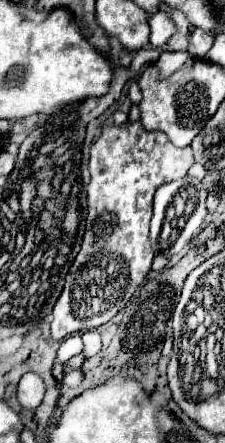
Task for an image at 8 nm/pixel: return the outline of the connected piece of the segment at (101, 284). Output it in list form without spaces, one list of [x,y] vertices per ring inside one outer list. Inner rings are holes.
[[[126,122],[122,126],[104,126],[102,134],[90,146],[90,184],[86,186],[88,192],[88,222],[82,238],[80,252],[70,266],[70,274],[66,274],[64,290],[54,304],[54,320],[52,320],[52,338],[64,340],[70,334],[86,332],[98,328],[112,320],[124,304],[132,298],[136,288],[142,284],[144,276],[148,274],[154,252],[148,240],[148,224],[152,218],[152,198],[158,186],[180,180],[188,174],[190,166],[194,164],[192,148],[178,148],[174,146],[164,132],[150,132],[142,128],[140,122]]]

